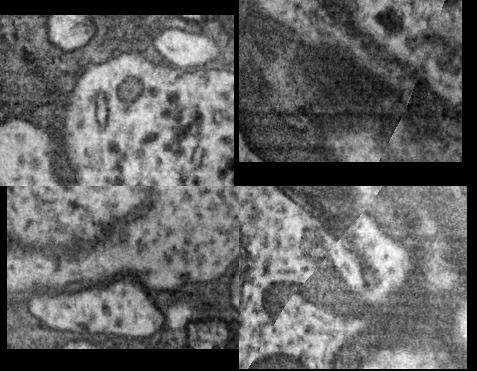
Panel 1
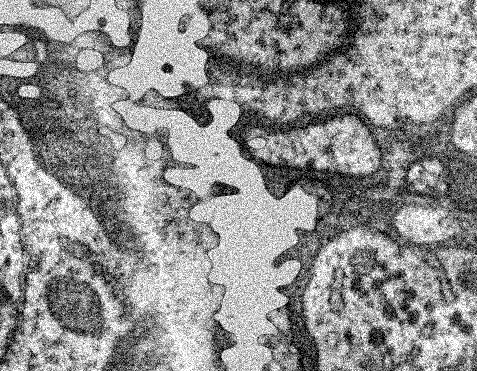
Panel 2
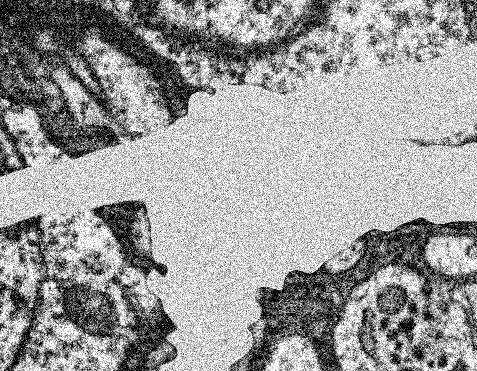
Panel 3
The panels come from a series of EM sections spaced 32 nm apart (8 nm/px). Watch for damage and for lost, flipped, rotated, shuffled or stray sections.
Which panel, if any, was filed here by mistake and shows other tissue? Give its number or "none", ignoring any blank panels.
none

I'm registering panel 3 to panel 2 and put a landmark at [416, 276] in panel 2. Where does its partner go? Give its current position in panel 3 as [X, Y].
[445, 317]

